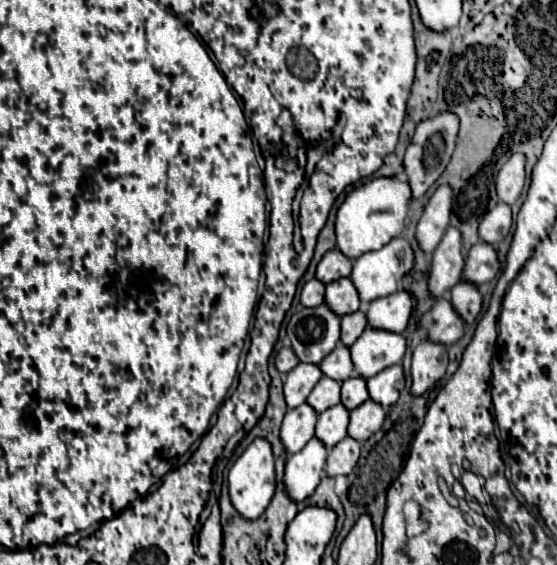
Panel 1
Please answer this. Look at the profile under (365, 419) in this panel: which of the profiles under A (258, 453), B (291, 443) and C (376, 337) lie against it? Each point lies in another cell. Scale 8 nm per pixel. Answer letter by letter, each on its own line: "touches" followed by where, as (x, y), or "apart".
A: apart
B: apart
C: apart

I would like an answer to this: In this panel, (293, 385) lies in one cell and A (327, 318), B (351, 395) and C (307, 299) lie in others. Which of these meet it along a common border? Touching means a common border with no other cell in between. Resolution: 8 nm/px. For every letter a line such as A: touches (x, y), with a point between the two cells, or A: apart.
A: touches (309, 363)
B: apart
C: apart

